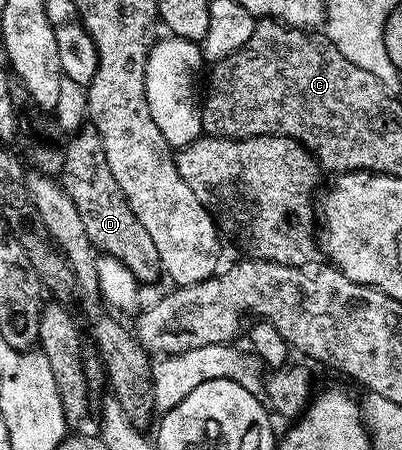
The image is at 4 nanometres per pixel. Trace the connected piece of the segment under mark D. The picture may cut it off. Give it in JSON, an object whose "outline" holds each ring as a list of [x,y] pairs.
{"outline":[[[82,127],[72,134],[70,141],[73,142],[64,146],[65,158],[59,180],[67,195],[71,195],[75,211],[79,211],[79,219],[83,219],[87,239],[91,239],[94,250],[123,263],[123,267],[131,271],[138,283],[153,281],[157,276],[160,278],[163,270],[159,251],[155,251],[151,235],[147,235],[143,223],[135,219],[135,211],[131,211],[123,191],[119,191],[119,183],[115,183],[115,175],[111,175],[111,167],[107,167],[107,155],[103,151],[97,130]]]}

